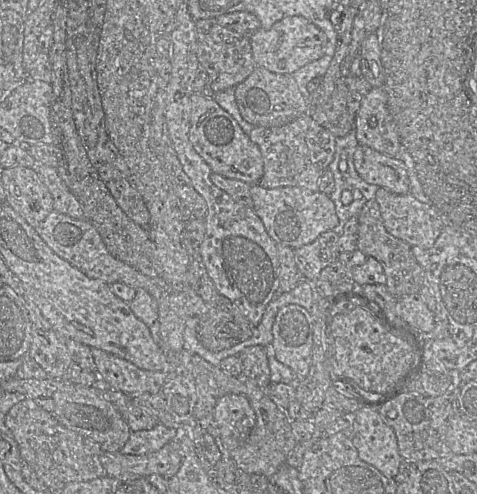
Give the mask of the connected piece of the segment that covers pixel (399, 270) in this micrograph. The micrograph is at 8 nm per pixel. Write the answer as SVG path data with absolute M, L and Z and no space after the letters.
M367 204L357 216L358 221L358 249L367 257L376 260L386 276L386 286L395 297L420 293L427 286L427 271L412 255L411 248L396 239L384 227L377 205Z

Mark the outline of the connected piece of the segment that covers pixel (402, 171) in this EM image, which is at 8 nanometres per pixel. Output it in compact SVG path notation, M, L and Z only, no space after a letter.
M360 145L354 152L353 165L359 177L376 189L411 193L408 172L397 157Z

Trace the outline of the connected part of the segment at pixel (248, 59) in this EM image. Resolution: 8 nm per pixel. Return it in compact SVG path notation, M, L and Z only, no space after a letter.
M216 19L195 21L195 57L198 71L210 82L214 91L235 89L257 68L248 41L225 29Z

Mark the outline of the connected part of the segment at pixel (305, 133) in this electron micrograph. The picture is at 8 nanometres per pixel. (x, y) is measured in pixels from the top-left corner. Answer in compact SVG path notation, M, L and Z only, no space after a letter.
M309 116L276 127L254 127L245 132L261 160L260 187L298 187L318 191L321 177L335 155L337 138Z

